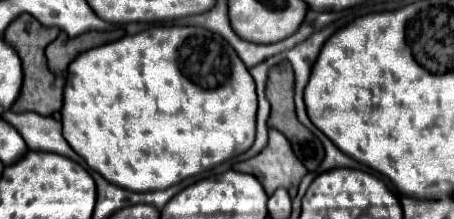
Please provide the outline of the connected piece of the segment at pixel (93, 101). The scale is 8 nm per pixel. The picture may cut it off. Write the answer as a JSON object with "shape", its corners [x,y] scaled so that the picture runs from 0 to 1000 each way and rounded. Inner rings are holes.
{"shape":[[[350,114],[333,123],[324,142],[311,142],[289,169],[271,169],[262,187],[196,224],[178,242],[156,297],[152,297],[152,365],[145,379],[134,498],[134,562],[139,562],[139,626],[161,662],[161,680],[187,717],[192,753],[222,790],[240,836],[267,845],[284,872],[346,872],[368,863],[412,808],[421,808],[421,781],[438,763],[438,781],[460,772],[469,753],[482,753],[518,708],[540,699],[557,644],[562,644],[562,525],[566,525],[566,425],[562,425],[562,370],[553,333],[544,324],[540,288],[513,242],[513,215],[474,151],[460,151],[443,123],[394,123],[394,114]]]}

